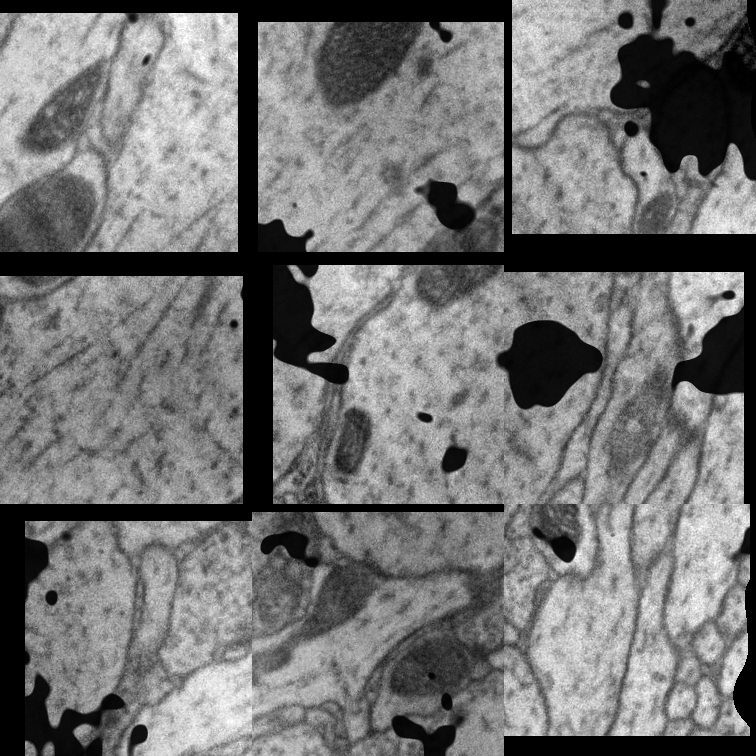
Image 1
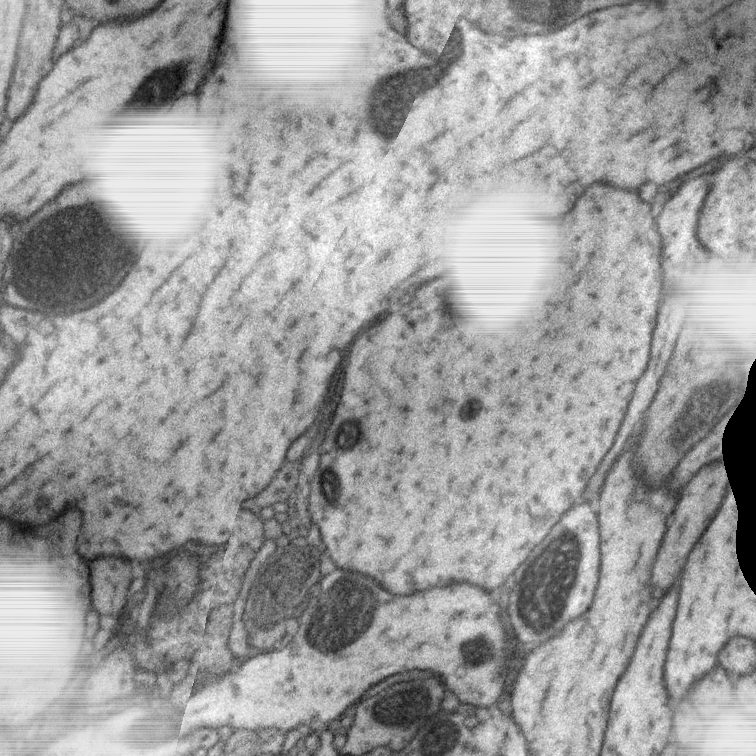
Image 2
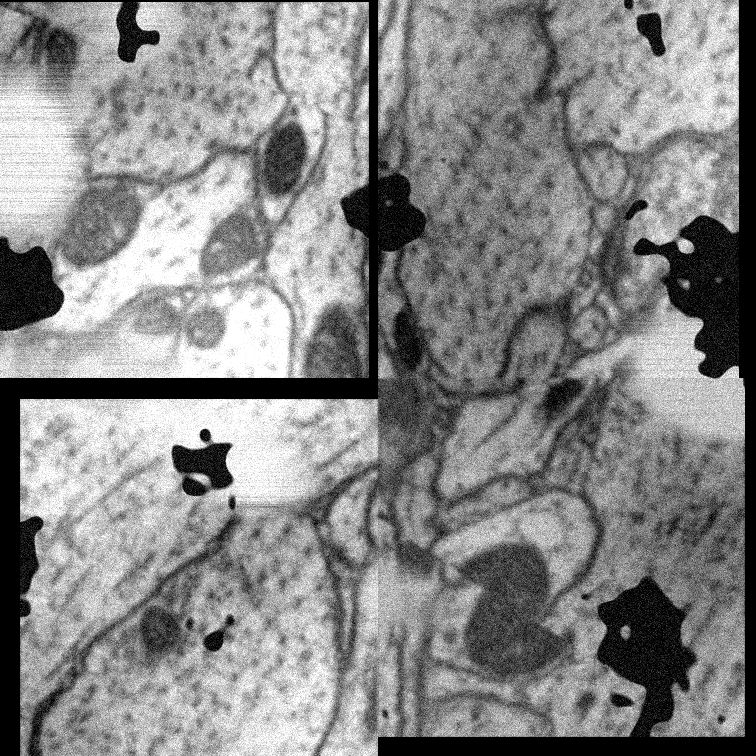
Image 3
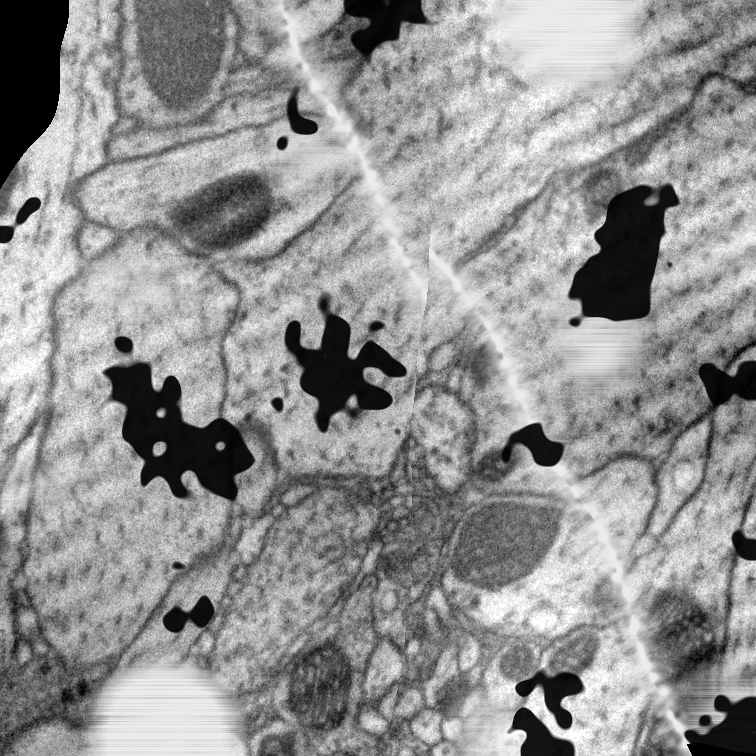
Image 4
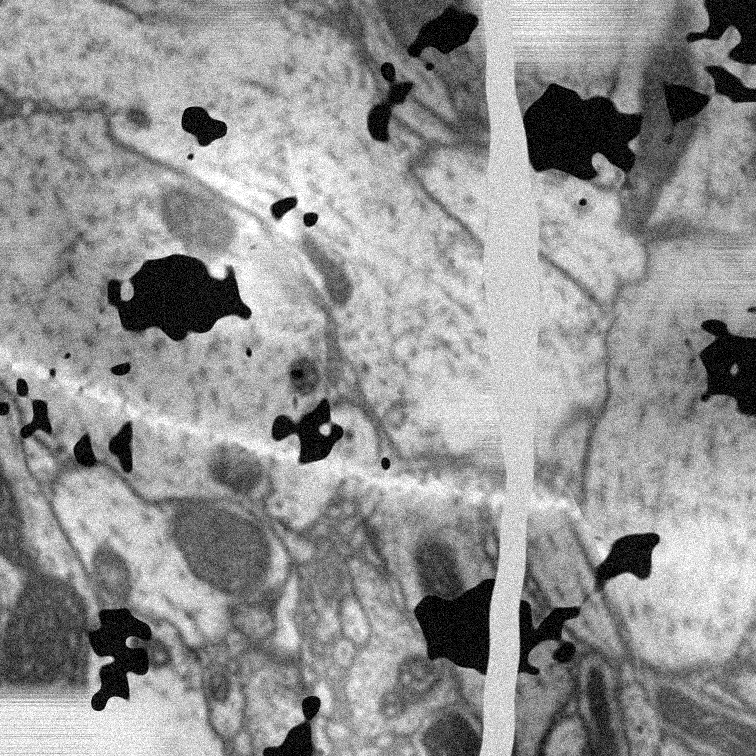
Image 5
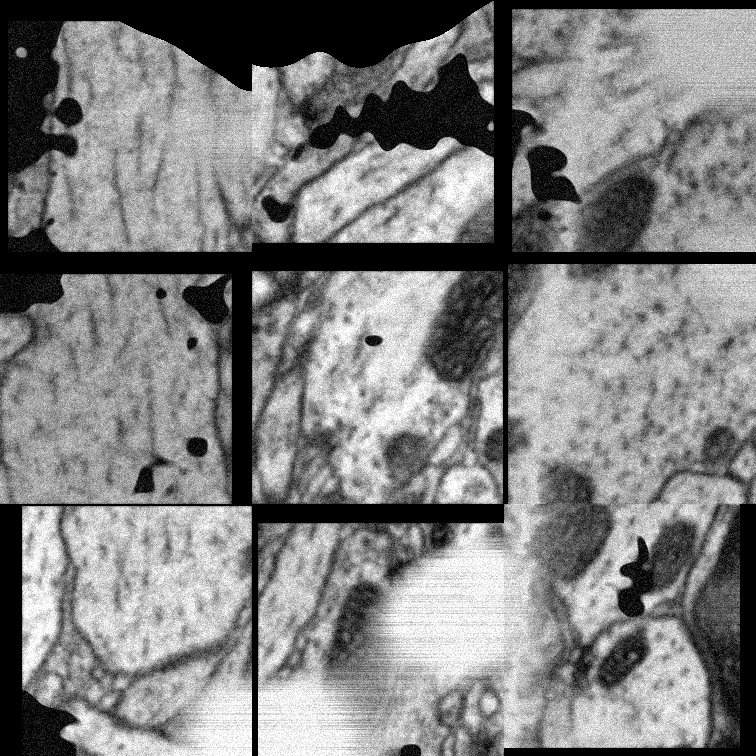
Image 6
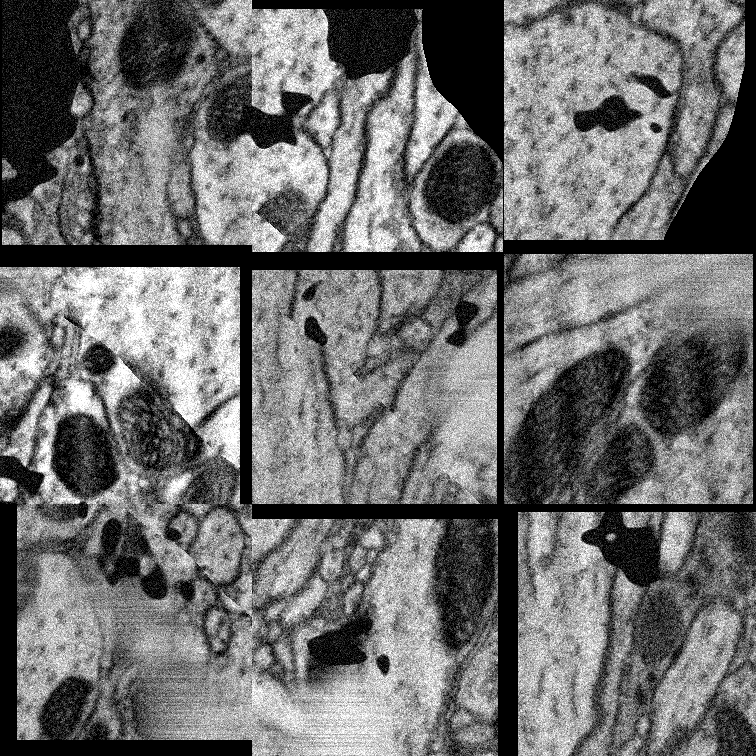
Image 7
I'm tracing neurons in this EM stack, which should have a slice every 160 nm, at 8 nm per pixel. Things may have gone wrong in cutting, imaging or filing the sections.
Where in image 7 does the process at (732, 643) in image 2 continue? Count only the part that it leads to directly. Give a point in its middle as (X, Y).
(452, 193)

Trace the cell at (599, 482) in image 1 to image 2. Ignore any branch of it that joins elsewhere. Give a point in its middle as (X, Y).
(702, 382)

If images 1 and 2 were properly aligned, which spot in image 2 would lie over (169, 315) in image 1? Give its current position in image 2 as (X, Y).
(180, 349)

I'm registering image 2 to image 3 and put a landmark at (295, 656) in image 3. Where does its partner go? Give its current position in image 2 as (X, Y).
(620, 322)

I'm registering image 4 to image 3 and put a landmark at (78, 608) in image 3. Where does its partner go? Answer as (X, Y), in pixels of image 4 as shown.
(528, 166)

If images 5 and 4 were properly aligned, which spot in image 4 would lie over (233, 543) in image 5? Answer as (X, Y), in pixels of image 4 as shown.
(509, 523)

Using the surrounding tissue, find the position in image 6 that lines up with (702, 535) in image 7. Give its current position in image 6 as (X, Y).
(314, 374)

